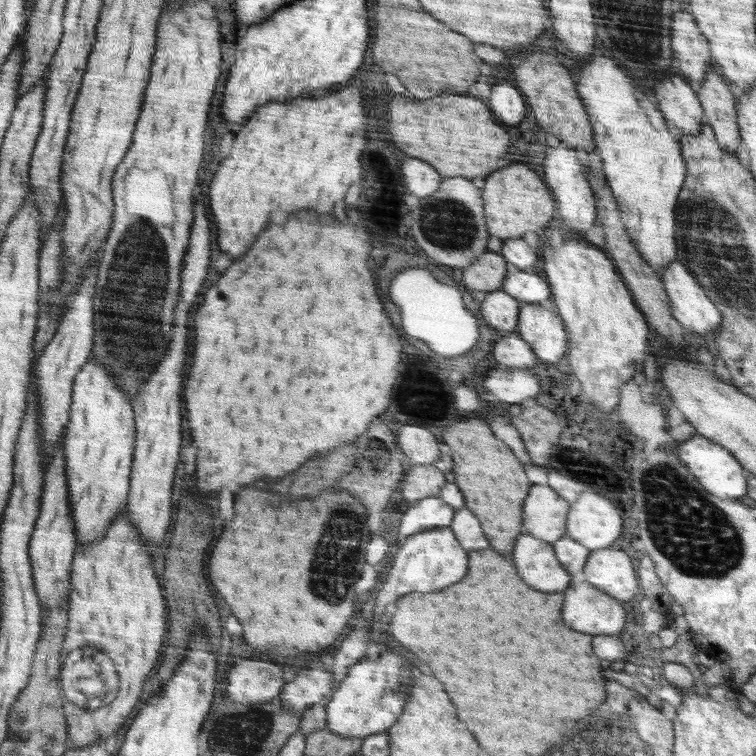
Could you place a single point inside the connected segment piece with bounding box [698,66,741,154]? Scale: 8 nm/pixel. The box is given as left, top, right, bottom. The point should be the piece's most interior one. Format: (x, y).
(719, 105)

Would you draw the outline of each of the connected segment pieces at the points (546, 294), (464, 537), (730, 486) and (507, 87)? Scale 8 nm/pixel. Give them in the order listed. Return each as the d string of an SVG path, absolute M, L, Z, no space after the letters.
M516 272L508 274L506 282L501 288L506 294L517 298L523 303L542 303L550 298L551 288L545 278L530 272Z
M464 506L456 510L450 527L465 549L482 550L482 548L488 548L488 539L482 534L480 521L469 508Z
M696 433L690 440L682 442L676 448L676 457L679 457L691 475L696 477L704 491L721 499L738 499L747 494L750 474L728 449L708 440L705 436Z
M502 82L492 88L490 104L492 104L492 112L496 112L496 116L506 124L520 122L526 113L525 97L510 82Z

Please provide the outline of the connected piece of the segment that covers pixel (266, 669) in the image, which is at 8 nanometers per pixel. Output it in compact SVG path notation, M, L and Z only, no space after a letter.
M258 656L234 666L228 674L226 694L240 704L269 702L283 690L284 676L278 663L270 662L266 656Z

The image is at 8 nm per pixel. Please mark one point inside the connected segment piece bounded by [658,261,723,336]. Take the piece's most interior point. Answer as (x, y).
(689, 304)

